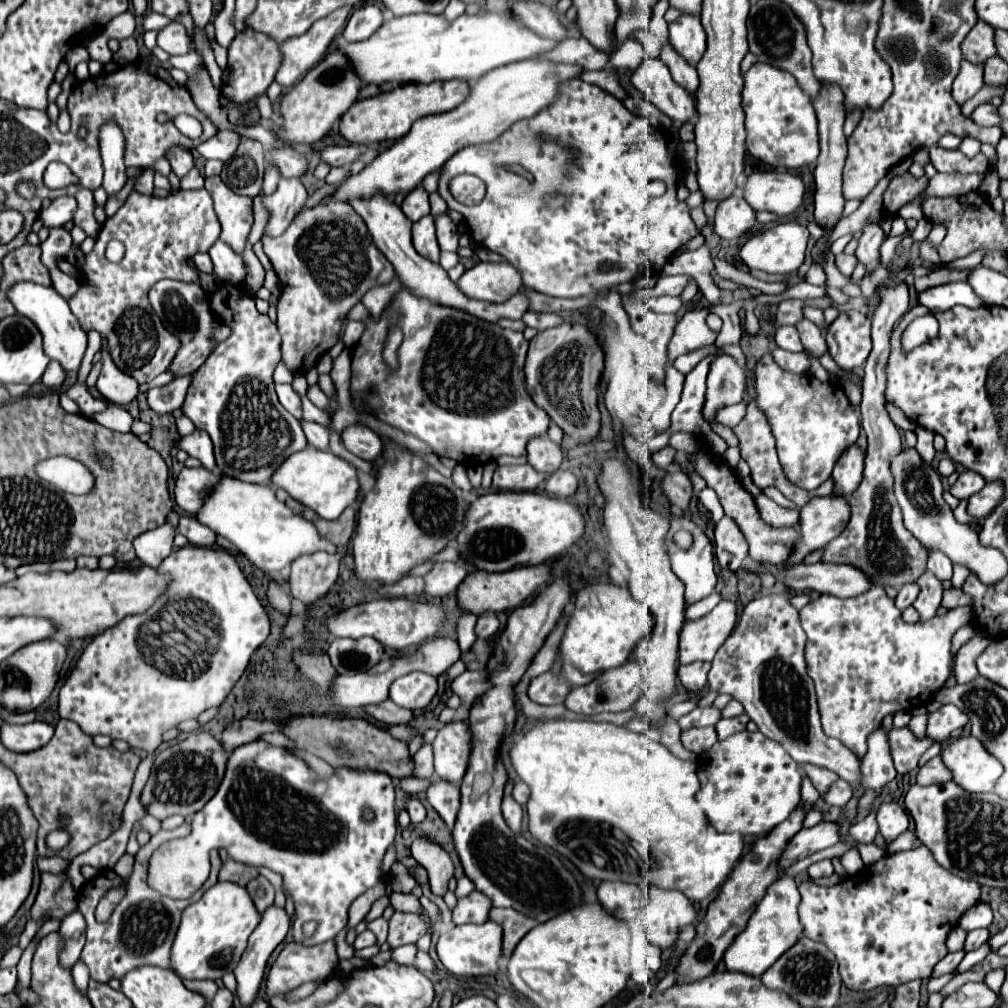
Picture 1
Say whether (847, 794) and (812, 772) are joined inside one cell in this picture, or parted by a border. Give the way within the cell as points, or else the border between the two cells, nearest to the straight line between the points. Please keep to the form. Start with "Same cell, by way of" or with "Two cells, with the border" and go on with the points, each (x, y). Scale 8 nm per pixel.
Two cells, with the border (822, 798), (827, 793), (827, 790), (830, 789), (832, 785), (834, 785), (836, 779), (839, 778)

